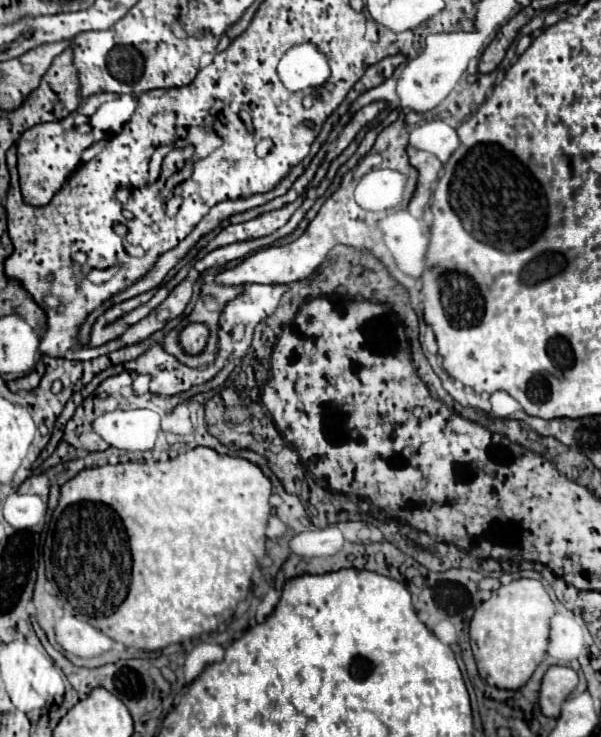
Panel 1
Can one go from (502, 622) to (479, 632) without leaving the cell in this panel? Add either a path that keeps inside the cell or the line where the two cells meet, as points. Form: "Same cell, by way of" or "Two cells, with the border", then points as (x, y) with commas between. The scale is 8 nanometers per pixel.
Same cell, by way of (487, 623)

